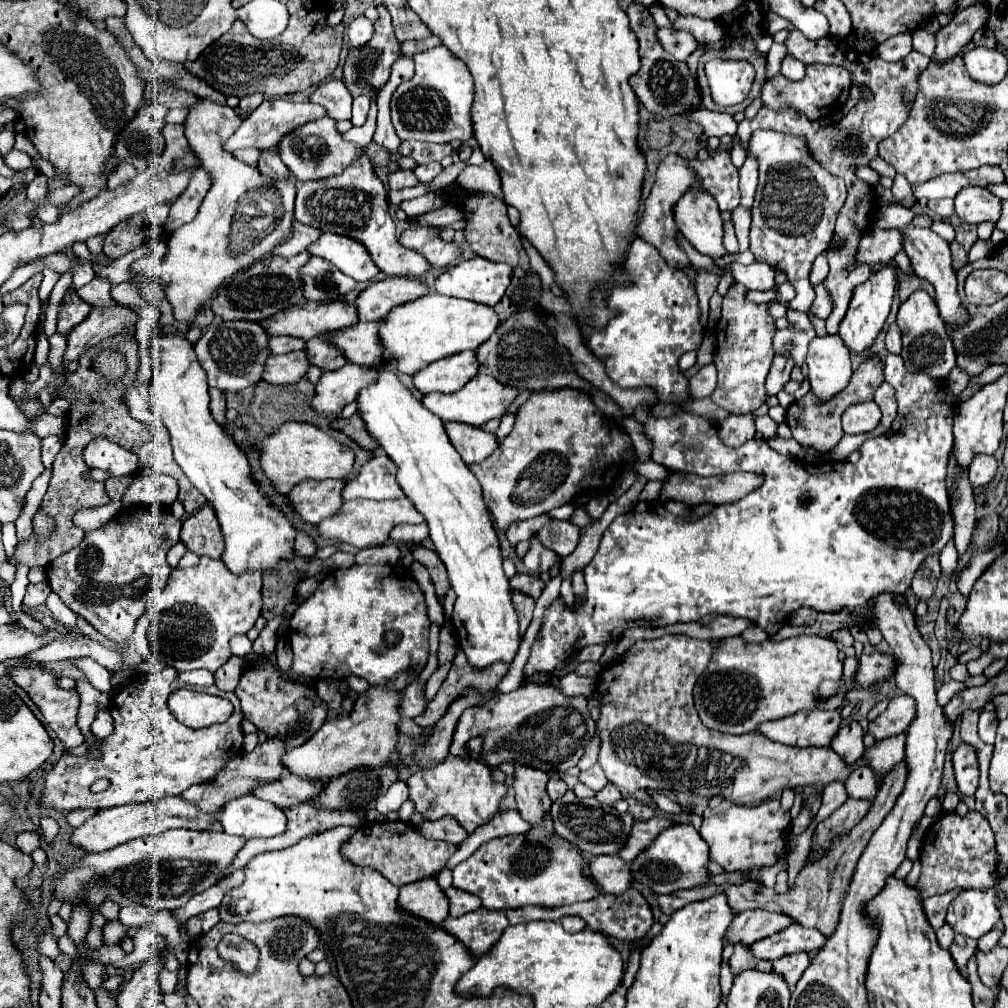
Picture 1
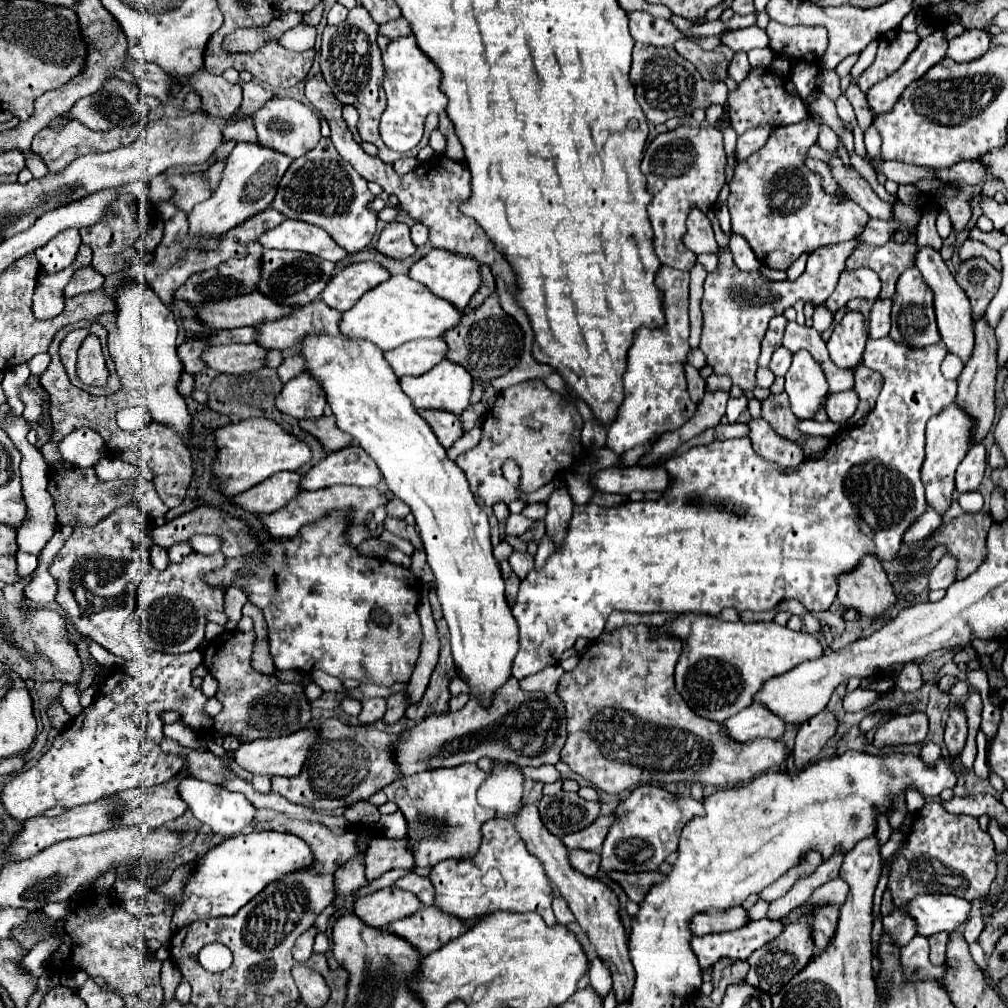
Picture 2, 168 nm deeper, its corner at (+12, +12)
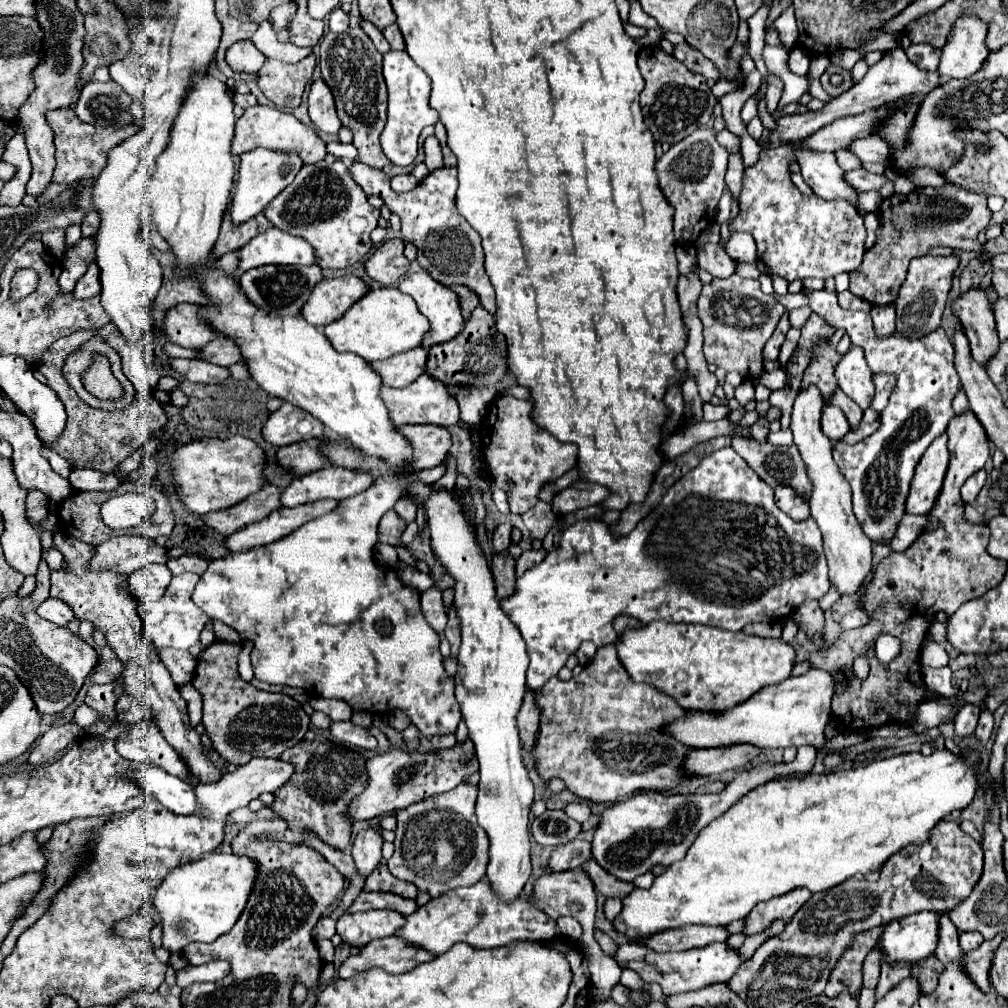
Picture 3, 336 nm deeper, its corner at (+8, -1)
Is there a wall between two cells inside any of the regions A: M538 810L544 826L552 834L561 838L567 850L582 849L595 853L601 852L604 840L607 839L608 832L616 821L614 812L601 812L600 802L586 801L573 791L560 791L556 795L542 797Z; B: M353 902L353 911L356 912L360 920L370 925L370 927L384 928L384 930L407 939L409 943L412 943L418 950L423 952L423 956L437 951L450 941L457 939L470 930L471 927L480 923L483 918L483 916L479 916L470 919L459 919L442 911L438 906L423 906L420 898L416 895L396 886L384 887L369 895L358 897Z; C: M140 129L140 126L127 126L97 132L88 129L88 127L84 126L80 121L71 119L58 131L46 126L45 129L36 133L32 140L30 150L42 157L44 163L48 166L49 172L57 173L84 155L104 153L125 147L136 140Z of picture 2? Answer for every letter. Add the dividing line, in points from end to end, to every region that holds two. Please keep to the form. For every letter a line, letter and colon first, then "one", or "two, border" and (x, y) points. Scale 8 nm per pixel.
A: two, border (602, 813), (590, 826), (574, 833), (565, 833), (562, 838)
B: two, border (422, 905), (414, 914), (392, 920), (382, 927)
C: one

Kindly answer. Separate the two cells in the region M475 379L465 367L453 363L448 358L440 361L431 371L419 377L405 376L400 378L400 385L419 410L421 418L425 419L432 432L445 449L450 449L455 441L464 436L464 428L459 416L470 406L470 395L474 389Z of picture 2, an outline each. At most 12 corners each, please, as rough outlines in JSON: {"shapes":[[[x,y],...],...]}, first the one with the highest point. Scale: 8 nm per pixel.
{"shapes":[[[448,358],[400,378],[417,410],[462,415],[475,379]],[[419,410],[445,449],[464,436],[457,415]]]}

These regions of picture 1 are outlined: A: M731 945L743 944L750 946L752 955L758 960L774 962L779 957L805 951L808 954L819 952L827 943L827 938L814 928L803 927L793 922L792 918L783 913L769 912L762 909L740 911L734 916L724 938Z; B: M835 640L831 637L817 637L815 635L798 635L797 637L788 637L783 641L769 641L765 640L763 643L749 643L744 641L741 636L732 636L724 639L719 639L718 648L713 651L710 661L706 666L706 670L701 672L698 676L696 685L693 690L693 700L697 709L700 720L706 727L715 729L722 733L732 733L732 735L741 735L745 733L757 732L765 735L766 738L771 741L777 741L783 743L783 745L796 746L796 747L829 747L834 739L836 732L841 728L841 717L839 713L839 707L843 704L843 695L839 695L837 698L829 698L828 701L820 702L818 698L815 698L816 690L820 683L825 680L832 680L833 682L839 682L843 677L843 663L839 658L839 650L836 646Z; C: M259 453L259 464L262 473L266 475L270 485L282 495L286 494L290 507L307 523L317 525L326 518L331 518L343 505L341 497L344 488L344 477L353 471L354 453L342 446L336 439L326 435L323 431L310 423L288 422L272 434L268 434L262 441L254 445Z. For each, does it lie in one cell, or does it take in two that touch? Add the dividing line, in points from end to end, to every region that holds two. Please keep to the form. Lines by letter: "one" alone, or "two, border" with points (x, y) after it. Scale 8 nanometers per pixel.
A: two, border (793, 922), (769, 936), (756, 940), (750, 946)
B: two, border (837, 710), (825, 708), (801, 709), (781, 718), (764, 721), (755, 729), (756, 731)
C: two, border (342, 480), (340, 478), (326, 478), (322, 480), (308, 478), (297, 483), (286, 494)

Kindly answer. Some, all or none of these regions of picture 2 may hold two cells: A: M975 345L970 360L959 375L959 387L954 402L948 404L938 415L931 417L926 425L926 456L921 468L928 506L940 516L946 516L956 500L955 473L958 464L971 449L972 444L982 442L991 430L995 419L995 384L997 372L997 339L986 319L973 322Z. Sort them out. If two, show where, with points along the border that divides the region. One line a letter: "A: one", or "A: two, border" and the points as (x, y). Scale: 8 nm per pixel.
A: two, border (955, 401), (975, 421), (973, 443)

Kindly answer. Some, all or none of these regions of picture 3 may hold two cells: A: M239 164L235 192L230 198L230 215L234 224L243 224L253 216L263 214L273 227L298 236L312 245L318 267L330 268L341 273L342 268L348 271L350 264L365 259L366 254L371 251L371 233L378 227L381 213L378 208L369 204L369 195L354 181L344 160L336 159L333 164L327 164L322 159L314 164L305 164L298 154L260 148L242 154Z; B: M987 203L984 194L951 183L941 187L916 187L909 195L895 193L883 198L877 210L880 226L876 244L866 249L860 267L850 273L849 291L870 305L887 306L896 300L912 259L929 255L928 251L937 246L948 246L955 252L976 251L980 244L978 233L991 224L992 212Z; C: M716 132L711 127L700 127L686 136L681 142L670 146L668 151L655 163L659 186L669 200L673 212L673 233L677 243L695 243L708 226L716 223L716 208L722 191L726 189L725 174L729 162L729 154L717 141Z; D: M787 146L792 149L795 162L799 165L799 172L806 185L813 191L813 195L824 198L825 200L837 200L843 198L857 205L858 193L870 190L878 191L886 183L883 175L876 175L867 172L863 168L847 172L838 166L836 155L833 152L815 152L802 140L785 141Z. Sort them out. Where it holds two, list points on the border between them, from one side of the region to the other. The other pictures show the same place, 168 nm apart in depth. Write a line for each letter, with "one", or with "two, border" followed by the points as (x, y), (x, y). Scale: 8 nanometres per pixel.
A: two, border (305, 164), (292, 181), (263, 208), (261, 213)
B: one
C: one
D: two, border (844, 171), (843, 179), (857, 193)

